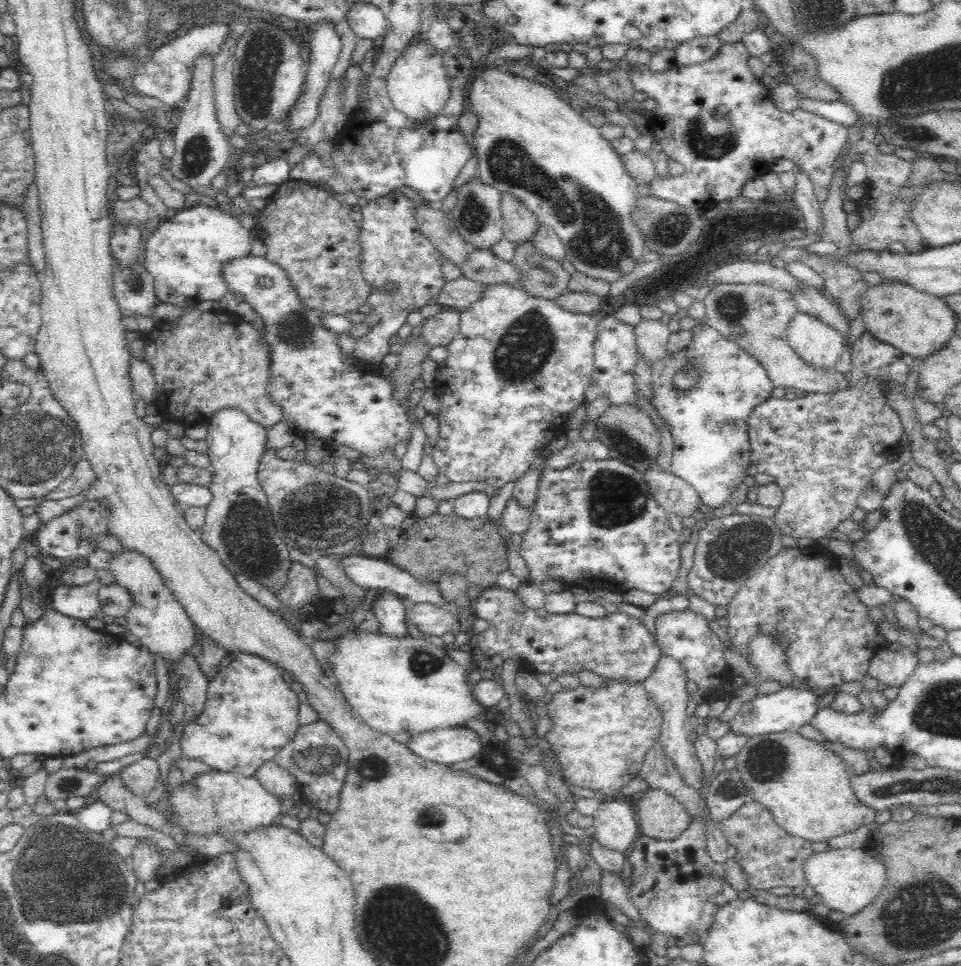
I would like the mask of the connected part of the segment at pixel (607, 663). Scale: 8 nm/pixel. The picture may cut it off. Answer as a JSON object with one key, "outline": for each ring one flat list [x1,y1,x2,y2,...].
{"outline":[[499,586,479,590,472,609,474,617,489,622,488,628,478,635,477,647,484,654,510,660,518,670,532,675,551,674,551,680,564,672,578,675,587,670,607,680,643,683,663,655,642,622,620,611,606,613,602,618,586,618,574,611,552,614,544,608,526,606,517,591]]}

